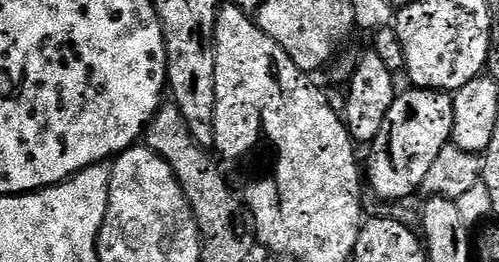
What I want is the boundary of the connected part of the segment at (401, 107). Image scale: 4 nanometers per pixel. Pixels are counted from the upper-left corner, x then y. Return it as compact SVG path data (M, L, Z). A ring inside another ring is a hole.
M418 89L397 92L394 103L386 115L382 131L371 142L372 154L366 161L366 181L384 200L384 203L400 203L419 190L422 179L430 171L438 151L452 140L454 131L453 94L439 89Z

